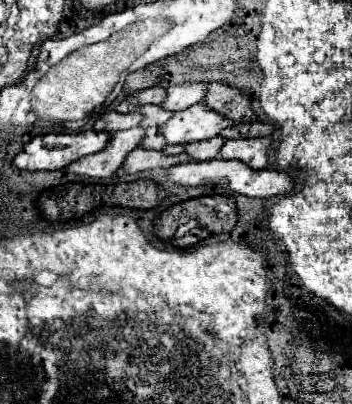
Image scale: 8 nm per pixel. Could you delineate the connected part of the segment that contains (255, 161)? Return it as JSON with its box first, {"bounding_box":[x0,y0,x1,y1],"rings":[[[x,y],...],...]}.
{"bounding_box":[216,137,272,169],"rings":[[[270,137],[226,141],[216,159],[224,159],[224,161],[238,159],[238,161],[246,163],[250,169],[264,169],[268,165],[268,147],[270,147],[270,143],[272,143]]]}

